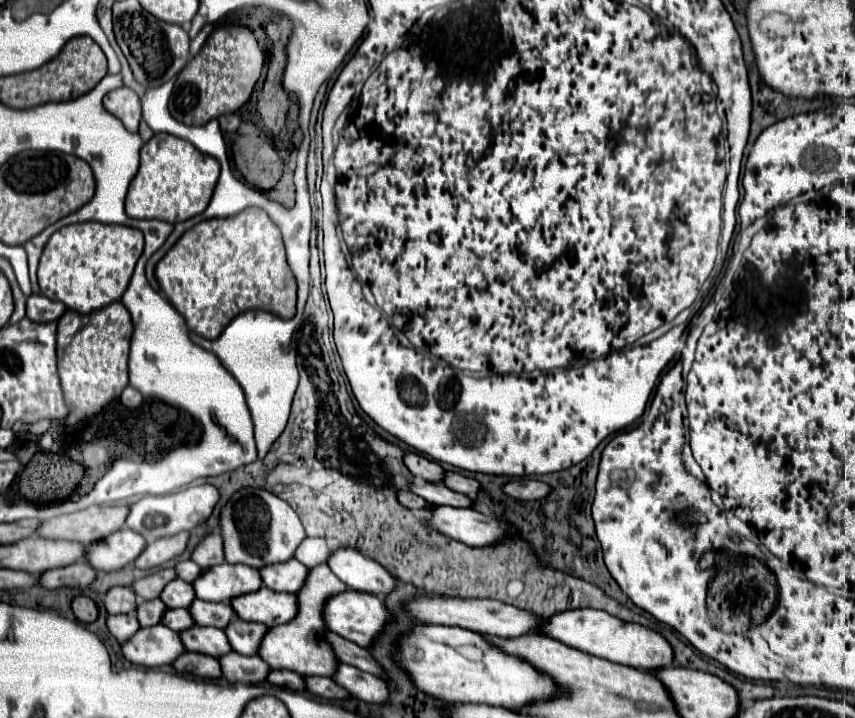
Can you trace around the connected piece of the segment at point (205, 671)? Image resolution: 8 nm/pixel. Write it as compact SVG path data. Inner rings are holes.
M184 652L184 656L178 656L172 662L172 668L180 674L192 674L200 678L218 678L222 676L220 664L216 658L198 654L198 652Z

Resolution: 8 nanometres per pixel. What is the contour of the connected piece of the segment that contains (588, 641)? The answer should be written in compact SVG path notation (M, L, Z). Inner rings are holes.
M578 608L570 612L558 612L558 616L546 618L546 632L544 636L550 636L554 640L560 640L568 646L574 646L578 650L584 650L592 656L618 662L630 668L638 670L658 670L672 664L672 648L670 644L654 630L648 630L640 624L622 622L608 612L594 610L594 608Z

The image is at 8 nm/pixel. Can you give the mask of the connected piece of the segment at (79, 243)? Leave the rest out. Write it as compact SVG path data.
M78 222L54 232L40 256L38 284L40 292L62 302L66 308L88 314L122 298L136 260L144 250L144 236L136 228Z

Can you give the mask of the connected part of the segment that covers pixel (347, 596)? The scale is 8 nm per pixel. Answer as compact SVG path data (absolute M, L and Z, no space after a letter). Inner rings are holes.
M346 590L342 594L334 594L324 604L322 614L324 614L324 624L330 632L336 632L342 638L352 640L362 648L366 648L378 636L378 632L384 628L384 622L390 618L388 610L384 608L384 602L378 596L358 592L358 590Z

